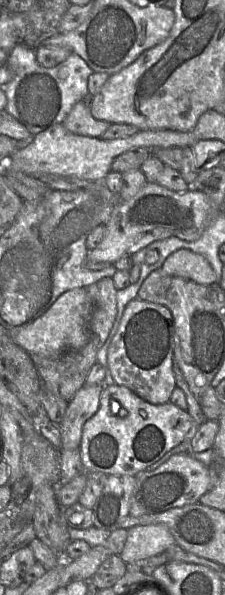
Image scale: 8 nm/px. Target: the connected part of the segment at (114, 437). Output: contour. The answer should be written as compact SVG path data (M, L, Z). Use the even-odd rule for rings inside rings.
M123 385L105 386L99 409L82 429L80 458L87 472L136 476L179 445L195 422L186 410L170 401L151 404Z

